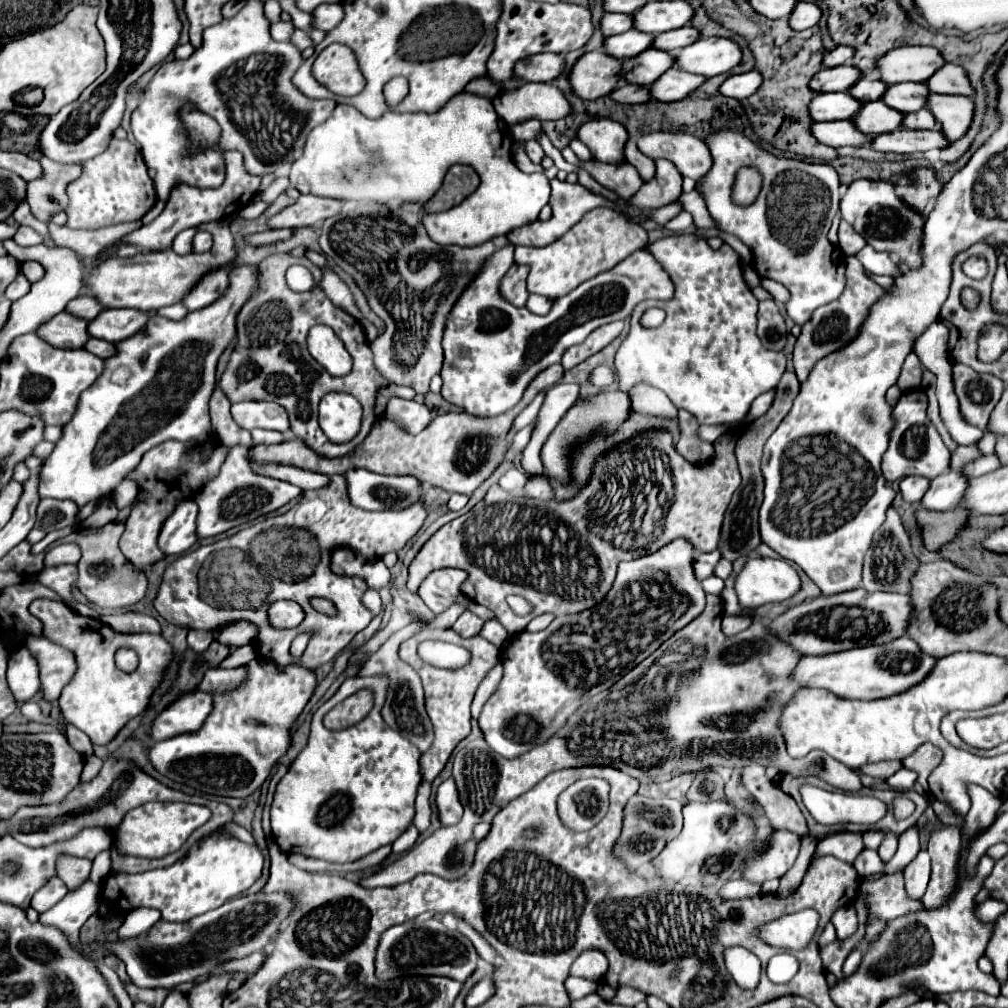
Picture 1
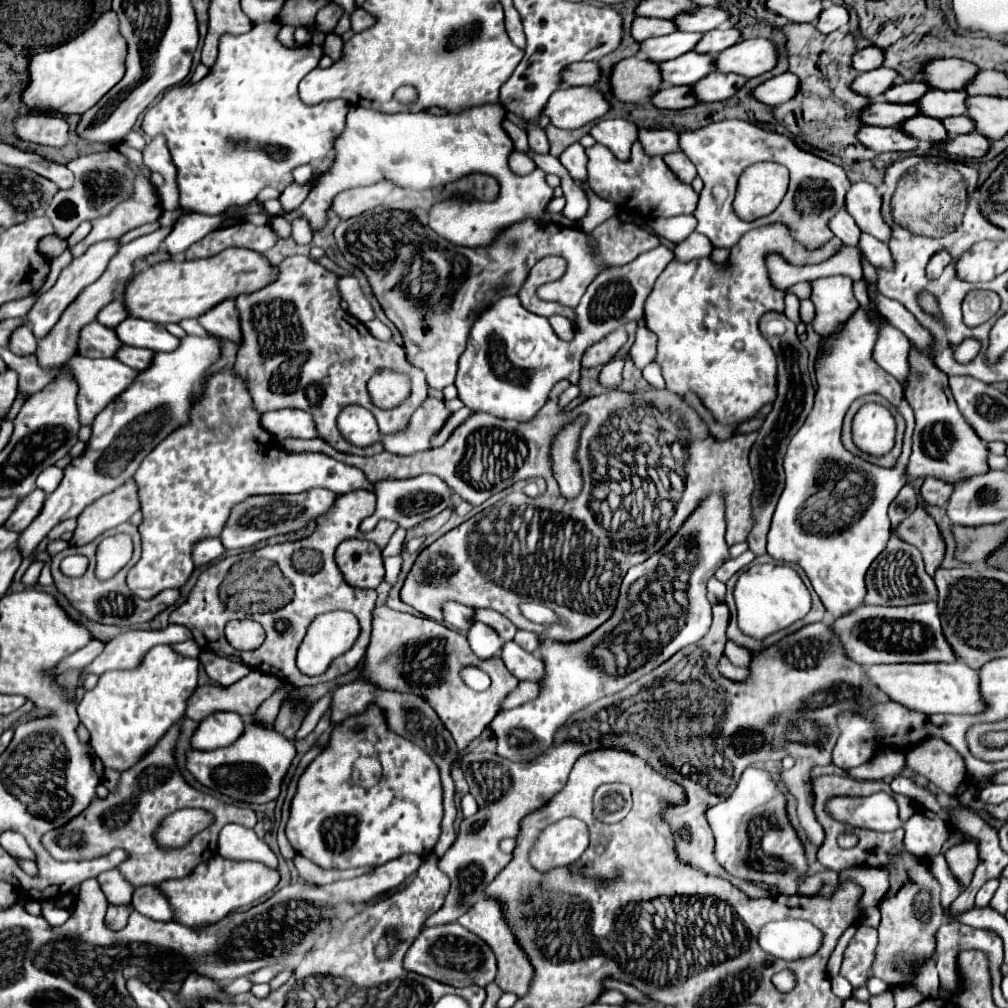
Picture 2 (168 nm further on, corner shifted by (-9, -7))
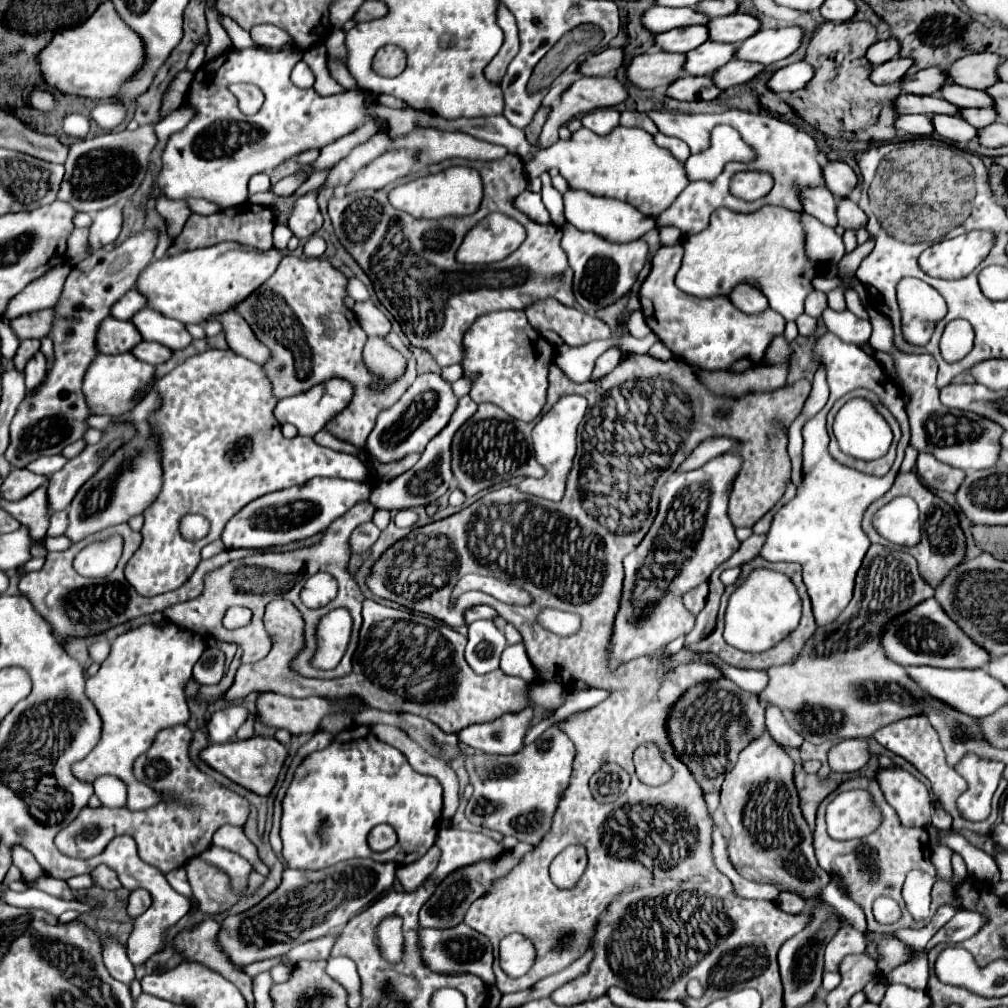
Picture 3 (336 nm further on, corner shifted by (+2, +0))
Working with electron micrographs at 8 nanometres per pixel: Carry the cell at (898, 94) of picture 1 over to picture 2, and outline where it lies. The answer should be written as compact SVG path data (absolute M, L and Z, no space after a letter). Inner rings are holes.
M930 90L924 98L920 98L920 102L916 102L920 106L920 110L924 110L924 114L932 116L932 118L948 118L948 116L934 116L934 114L966 114L966 98L968 94L964 90L960 92L946 92L946 90Z

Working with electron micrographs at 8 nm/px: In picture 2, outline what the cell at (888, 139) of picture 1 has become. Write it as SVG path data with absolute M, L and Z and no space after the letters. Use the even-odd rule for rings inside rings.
M970 132L970 134L962 134L952 138L952 142L948 142L948 146L942 146L950 156L958 156L964 154L966 158L982 158L988 154L992 146L992 140L988 140L984 134L980 132Z

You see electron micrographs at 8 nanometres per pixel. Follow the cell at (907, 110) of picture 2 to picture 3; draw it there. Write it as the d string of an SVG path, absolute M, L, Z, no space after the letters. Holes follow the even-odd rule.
M899 95L897 107L901 107L897 111L897 115L911 115L911 113L957 115L959 113L959 107L955 107L955 105L943 101L941 97L935 97L935 95Z

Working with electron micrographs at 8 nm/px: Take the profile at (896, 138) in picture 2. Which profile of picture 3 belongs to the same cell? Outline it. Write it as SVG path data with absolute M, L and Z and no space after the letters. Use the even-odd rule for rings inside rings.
M897 115L895 127L903 137L929 137L933 135L933 127L929 123L929 115Z

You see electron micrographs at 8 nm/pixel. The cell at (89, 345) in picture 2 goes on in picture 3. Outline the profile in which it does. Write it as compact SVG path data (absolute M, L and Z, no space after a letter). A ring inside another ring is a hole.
M113 317L101 321L97 329L97 351L105 355L119 355L131 351L141 341L141 335L131 321L117 321Z

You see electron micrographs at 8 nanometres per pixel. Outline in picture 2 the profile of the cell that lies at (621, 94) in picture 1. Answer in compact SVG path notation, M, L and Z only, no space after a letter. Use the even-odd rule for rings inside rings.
M666 86L654 94L652 102L658 108L682 110L682 108L690 108L698 104L698 98L694 96L692 86Z

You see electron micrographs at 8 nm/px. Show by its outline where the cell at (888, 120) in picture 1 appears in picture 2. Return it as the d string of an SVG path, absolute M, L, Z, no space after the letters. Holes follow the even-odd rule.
M920 114L920 118L910 118L900 128L906 130L908 134L912 134L914 138L918 138L920 142L942 144L948 140L948 132L946 132L942 120L938 120L938 118L930 118L930 116Z

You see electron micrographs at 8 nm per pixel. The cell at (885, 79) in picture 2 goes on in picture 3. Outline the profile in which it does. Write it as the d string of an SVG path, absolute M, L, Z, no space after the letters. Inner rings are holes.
M901 57L889 59L889 63L877 65L877 67L871 71L869 79L873 79L873 83L877 83L877 85L899 83L911 65L913 65L911 59L901 59Z

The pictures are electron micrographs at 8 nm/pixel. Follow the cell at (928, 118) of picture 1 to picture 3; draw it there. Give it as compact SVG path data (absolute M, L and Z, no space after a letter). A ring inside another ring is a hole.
M961 109L963 119L969 119L969 123L973 123L973 127L987 127L995 121L997 113L995 109Z

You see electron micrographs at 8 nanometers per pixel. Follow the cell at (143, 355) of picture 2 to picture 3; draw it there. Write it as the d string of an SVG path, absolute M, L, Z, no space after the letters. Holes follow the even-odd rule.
M141 341L137 347L133 347L131 353L149 365L159 365L171 357L171 349L167 349L165 345L147 343L147 341Z

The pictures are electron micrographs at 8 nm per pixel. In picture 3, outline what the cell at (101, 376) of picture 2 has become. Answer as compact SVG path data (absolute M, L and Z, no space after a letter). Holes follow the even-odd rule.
M131 353L97 355L97 359L93 359L93 363L89 365L89 371L85 371L83 395L85 401L89 403L89 411L93 411L95 415L119 417L131 407L135 407L137 389L143 389L153 381L155 381L155 367L135 359Z

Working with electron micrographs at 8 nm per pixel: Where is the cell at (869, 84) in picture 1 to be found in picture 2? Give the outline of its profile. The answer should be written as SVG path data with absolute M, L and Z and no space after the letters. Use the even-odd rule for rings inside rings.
M920 80L902 82L902 84L892 86L892 90L888 90L888 94L884 94L884 98L890 102L902 102L902 104L918 102L928 90L932 90L932 86L926 82L920 82Z

